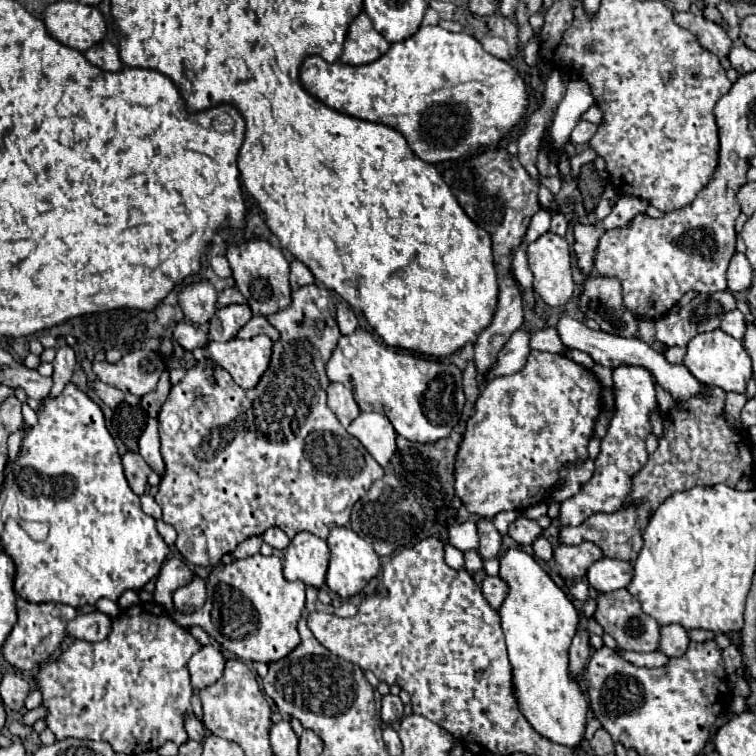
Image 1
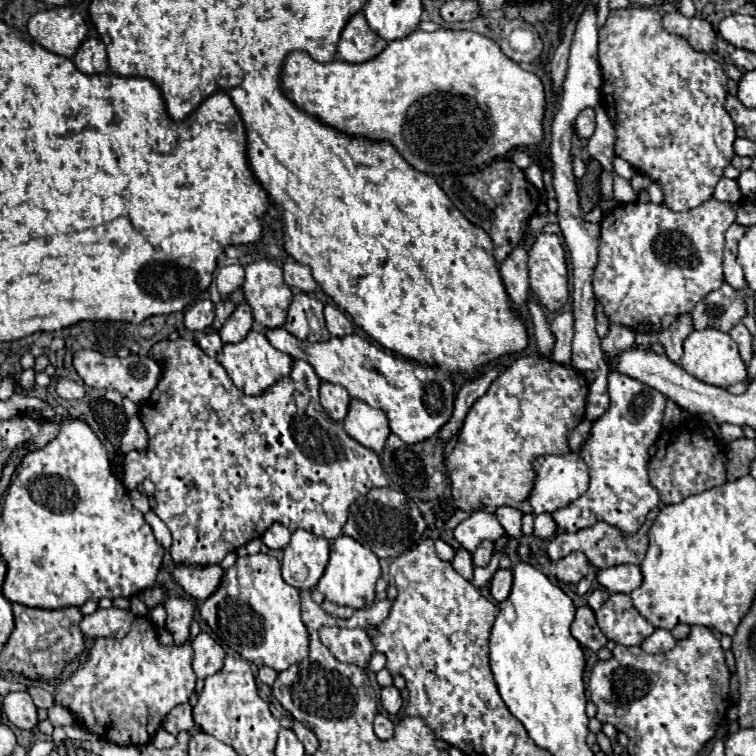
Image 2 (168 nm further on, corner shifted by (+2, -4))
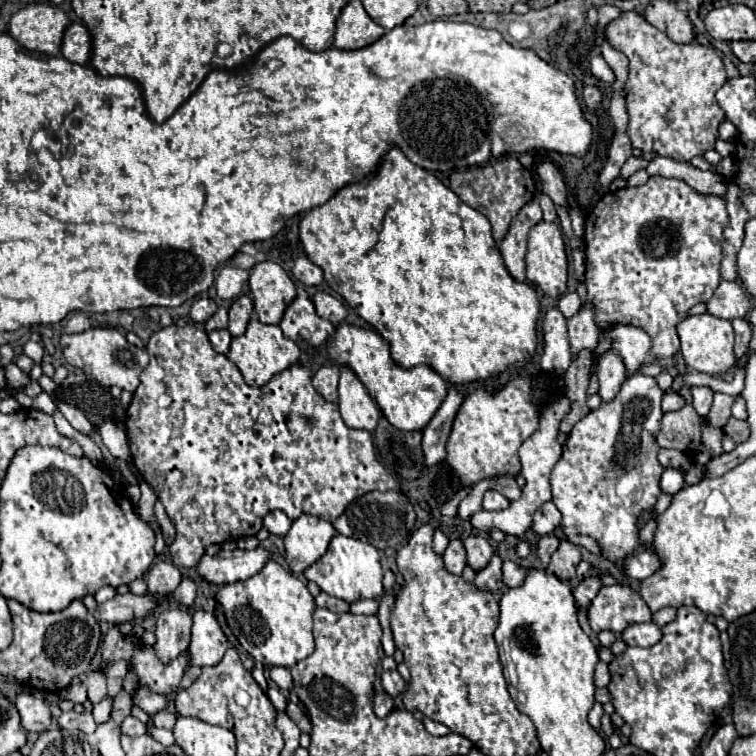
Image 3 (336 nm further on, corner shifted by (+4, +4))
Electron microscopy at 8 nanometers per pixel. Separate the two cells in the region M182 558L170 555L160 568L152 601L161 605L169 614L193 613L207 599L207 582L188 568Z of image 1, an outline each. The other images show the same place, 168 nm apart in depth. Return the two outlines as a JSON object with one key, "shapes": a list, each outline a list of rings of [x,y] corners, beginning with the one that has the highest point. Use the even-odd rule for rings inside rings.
{"shapes":[[[[170,555],[163,563],[156,578],[156,589],[151,594],[151,599],[169,614],[174,612],[172,600],[174,591],[187,585],[193,577],[193,571],[186,563],[182,558]]],[[[196,574],[187,585],[174,591],[172,596],[175,612],[182,614],[193,613],[201,607],[207,599],[207,582]]]]}

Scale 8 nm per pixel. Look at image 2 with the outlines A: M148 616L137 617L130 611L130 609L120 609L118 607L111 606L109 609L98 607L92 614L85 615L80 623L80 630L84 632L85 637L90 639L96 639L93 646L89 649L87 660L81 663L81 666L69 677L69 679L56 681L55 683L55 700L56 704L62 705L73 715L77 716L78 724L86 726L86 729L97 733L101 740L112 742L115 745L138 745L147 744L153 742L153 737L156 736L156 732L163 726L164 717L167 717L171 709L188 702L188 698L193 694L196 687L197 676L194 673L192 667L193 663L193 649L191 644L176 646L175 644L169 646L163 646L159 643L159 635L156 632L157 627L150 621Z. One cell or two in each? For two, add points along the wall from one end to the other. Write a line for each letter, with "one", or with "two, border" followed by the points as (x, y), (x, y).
A: two, border (135, 616), (131, 627), (122, 637), (99, 636), (96, 639)

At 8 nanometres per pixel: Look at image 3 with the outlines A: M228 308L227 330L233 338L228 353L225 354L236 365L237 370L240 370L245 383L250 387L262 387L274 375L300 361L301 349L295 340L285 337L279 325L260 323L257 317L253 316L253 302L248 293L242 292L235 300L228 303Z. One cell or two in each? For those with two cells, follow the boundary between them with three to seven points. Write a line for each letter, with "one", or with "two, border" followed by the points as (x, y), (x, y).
A: two, border (252, 315), (247, 322), (245, 330), (233, 338)

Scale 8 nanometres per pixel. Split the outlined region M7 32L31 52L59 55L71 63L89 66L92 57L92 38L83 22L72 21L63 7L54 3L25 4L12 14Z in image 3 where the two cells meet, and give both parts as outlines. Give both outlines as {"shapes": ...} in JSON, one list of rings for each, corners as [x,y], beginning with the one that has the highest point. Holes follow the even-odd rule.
{"shapes":[[[[54,3],[25,4],[12,14],[7,32],[31,52],[61,56],[62,39],[71,18]]],[[[72,21],[62,39],[61,56],[71,63],[89,66],[92,57],[92,38],[83,22]]]]}

